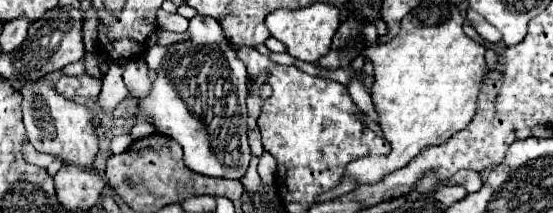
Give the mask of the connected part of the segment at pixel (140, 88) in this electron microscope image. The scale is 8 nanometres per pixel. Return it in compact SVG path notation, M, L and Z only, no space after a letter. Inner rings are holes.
M130 60L128 62L128 66L124 70L124 84L136 100L142 100L144 96L148 96L152 82L148 78L148 66L144 60Z

